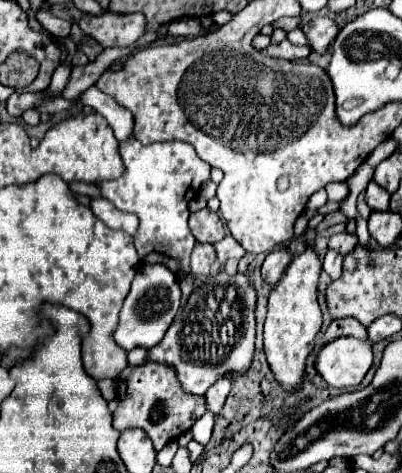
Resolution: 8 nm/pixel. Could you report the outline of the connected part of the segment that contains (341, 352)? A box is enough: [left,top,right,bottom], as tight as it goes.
[315,337,373,387]

